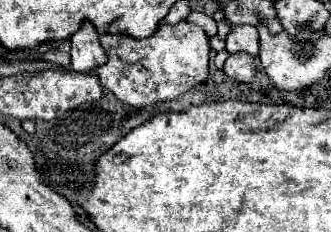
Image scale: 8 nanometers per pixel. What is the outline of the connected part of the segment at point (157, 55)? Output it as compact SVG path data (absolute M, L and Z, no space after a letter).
M181 21L177 25L163 23L159 25L157 33L147 39L133 39L129 35L101 35L101 45L109 57L109 61L101 67L97 67L97 75L101 79L101 85L109 89L119 101L131 105L131 107L147 107L157 101L171 101L177 99L181 93L189 91L195 85L201 85L209 79L209 37L205 31L197 25L191 25L187 21Z

